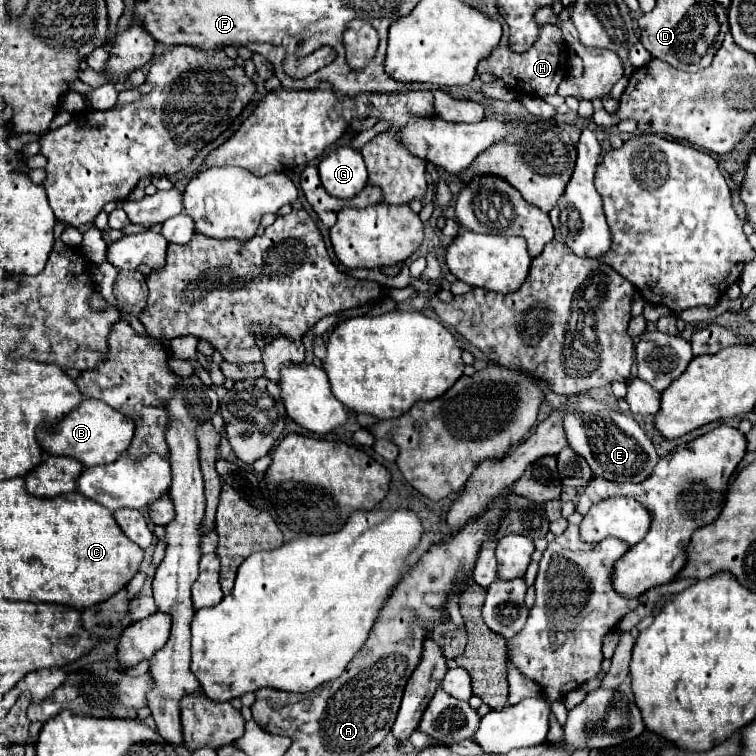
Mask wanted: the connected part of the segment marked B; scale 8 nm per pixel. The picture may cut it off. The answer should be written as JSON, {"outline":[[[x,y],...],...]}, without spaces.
{"outline":[[[87,398],[71,414],[67,414],[67,418],[63,418],[63,422],[59,422],[53,430],[45,430],[43,434],[39,434],[39,442],[45,452],[71,456],[83,462],[83,466],[91,468],[115,462],[129,448],[133,432],[135,422],[131,418],[125,418],[121,412],[117,412],[101,400]]]}

